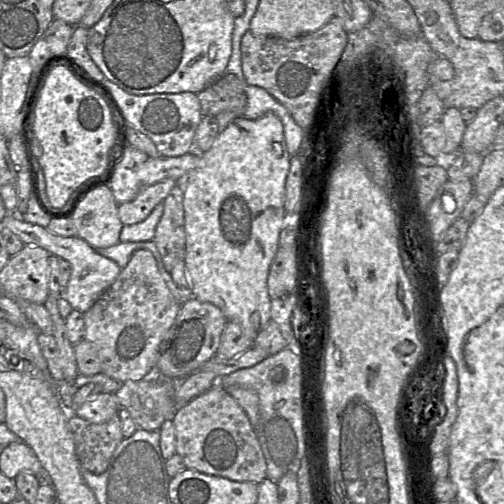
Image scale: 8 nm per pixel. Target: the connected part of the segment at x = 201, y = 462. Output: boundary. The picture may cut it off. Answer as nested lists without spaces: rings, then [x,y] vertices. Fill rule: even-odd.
[[[215,384],[187,402],[178,410],[173,423],[176,453],[182,457],[186,468],[238,482],[248,481],[259,484],[266,478],[266,461],[249,418],[237,401],[221,385]]]

